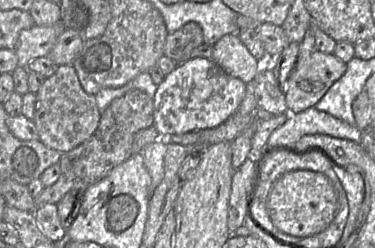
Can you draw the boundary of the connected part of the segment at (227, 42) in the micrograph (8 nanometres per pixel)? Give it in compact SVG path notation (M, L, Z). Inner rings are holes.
M236 33L222 36L212 48L211 59L227 74L245 83L255 78L264 62L249 53Z

